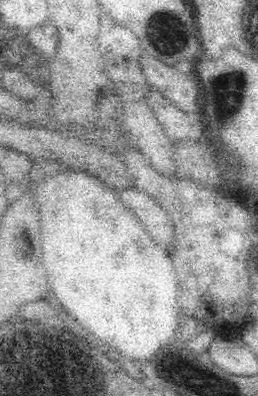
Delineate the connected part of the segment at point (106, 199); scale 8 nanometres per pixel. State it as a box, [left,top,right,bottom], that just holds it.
[29,165,178,360]

